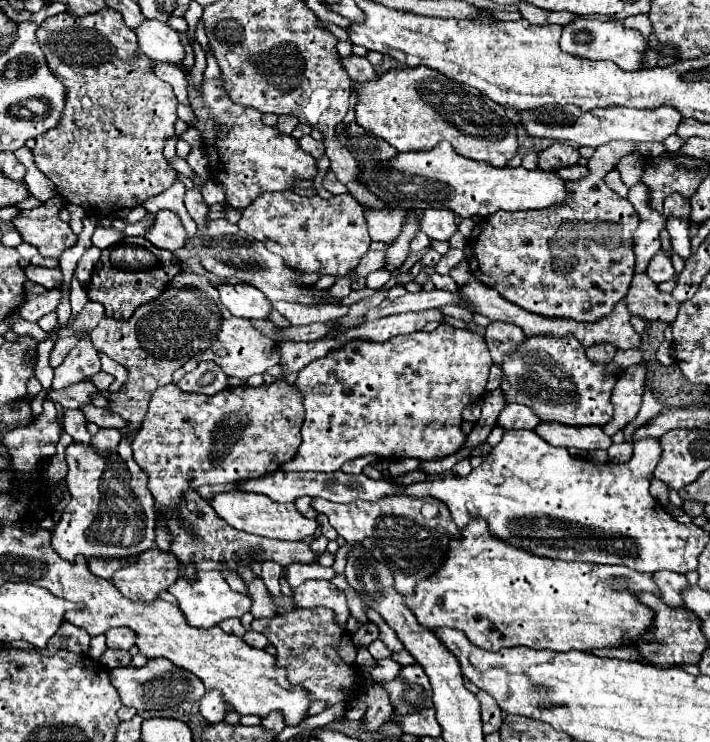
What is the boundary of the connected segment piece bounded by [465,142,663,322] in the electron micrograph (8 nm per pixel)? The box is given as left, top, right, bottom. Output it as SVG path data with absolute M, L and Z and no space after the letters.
M607 142L595 148L593 158L589 158L587 168L589 176L577 182L569 182L569 202L565 206L551 206L543 210L525 210L525 212L503 212L491 214L471 232L471 238L465 246L465 256L475 278L483 284L495 288L509 302L545 316L573 318L577 322L595 322L609 314L614 306L627 295L627 288L633 280L633 234L637 230L639 218L633 204L611 188L605 186L603 176L615 168L615 164L641 148L663 148L657 142Z

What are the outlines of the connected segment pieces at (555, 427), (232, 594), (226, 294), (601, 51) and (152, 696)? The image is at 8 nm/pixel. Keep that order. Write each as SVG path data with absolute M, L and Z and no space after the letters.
M541 422L537 432L553 446L579 448L579 450L607 450L613 440L601 426L565 426L561 422Z
M199 572L197 582L193 586L189 586L183 574L179 574L179 580L169 588L169 592L179 600L181 612L185 614L187 622L195 628L213 628L225 618L241 618L245 612L249 612L253 604L247 594L231 590L221 572Z
M223 282L223 284L217 284L217 290L221 294L223 306L233 316L247 318L247 320L263 320L263 318L269 318L273 310L271 302L255 286Z
M581 18L569 26L565 26L565 36L561 38L563 52L571 56L579 56L585 60L611 60L621 70L637 70L641 66L641 56L649 48L645 38L637 30L625 28L619 20L603 22L599 18Z
M157 658L149 660L143 668L111 668L109 670L111 682L121 694L121 702L125 706L133 706L139 712L143 710L163 710L169 706L177 706L183 702L199 702L205 696L205 688L201 680L195 674L189 674L187 670L181 670L179 666L173 666L173 662Z

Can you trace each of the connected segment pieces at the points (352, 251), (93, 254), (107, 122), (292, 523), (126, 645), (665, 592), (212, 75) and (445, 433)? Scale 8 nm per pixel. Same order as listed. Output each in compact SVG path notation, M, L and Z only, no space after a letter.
M291 190L265 192L241 212L237 226L253 238L263 240L271 252L283 256L287 266L301 272L335 274L337 278L349 274L371 244L363 208L349 194L323 200L321 196L299 196Z
M91 246L91 248L81 256L81 260L79 260L79 264L77 264L75 276L77 276L77 280L81 280L83 290L87 290L89 276L91 276L91 272L93 272L93 268L95 268L95 264L97 264L99 256L101 256L101 250L99 250L99 248L95 248L95 246Z
M105 8L101 10L101 14L87 14L85 18L73 18L73 14L67 14L67 12L61 12L57 16L51 16L47 18L39 28L37 28L37 40L45 52L45 58L53 70L53 74L57 74L57 78L61 78L61 82L65 82L67 86L67 100L65 100L65 110L63 110L63 116L61 116L61 122L57 128L53 130L47 130L45 134L41 134L41 138L37 138L37 144L33 148L33 156L35 156L35 164L37 168L55 184L57 192L71 204L77 204L81 206L87 214L99 218L101 214L115 214L123 208L135 208L135 206L141 206L147 198L151 196L157 196L161 192L165 192L177 172L171 168L171 164L165 160L163 156L163 146L165 146L165 140L167 138L173 138L175 136L175 120L177 120L177 98L173 94L173 88L159 80L153 72L153 60L145 54L141 54L141 48L137 44L137 34L133 30L129 30L121 18L119 12L111 10L111 8Z
M241 490L219 492L213 498L213 508L233 528L243 530L243 532L251 532L251 534L259 534L259 536L267 536L267 538L275 538L275 540L299 542L299 540L305 540L305 538L313 536L315 530L317 530L317 522L311 520L311 518L305 518L303 514L299 514L293 502L277 504L265 494L241 492Z
M111 628L107 634L107 646L109 648L121 648L121 650L129 650L135 644L135 632L129 628Z
M665 570L661 574L653 574L653 580L661 590L661 600L667 606L673 606L673 608L683 608L685 606L681 592L689 586L689 582L683 574L673 574L673 572Z
M211 52L207 54L207 68L205 68L205 74L203 74L205 80L217 80L221 78L221 72L219 72L219 66L215 62L215 58L211 56Z
M439 324L433 332L417 330L407 336L393 336L385 342L349 340L297 374L295 386L305 406L305 422L301 428L303 444L295 458L281 468L287 472L335 472L345 462L367 454L375 454L379 460L417 458L421 462L451 456L467 442L467 434L461 430L463 410L483 396L491 364L481 334L449 324Z

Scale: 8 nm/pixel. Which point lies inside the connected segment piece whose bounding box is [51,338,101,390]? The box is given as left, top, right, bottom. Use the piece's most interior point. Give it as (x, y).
(83, 362)

